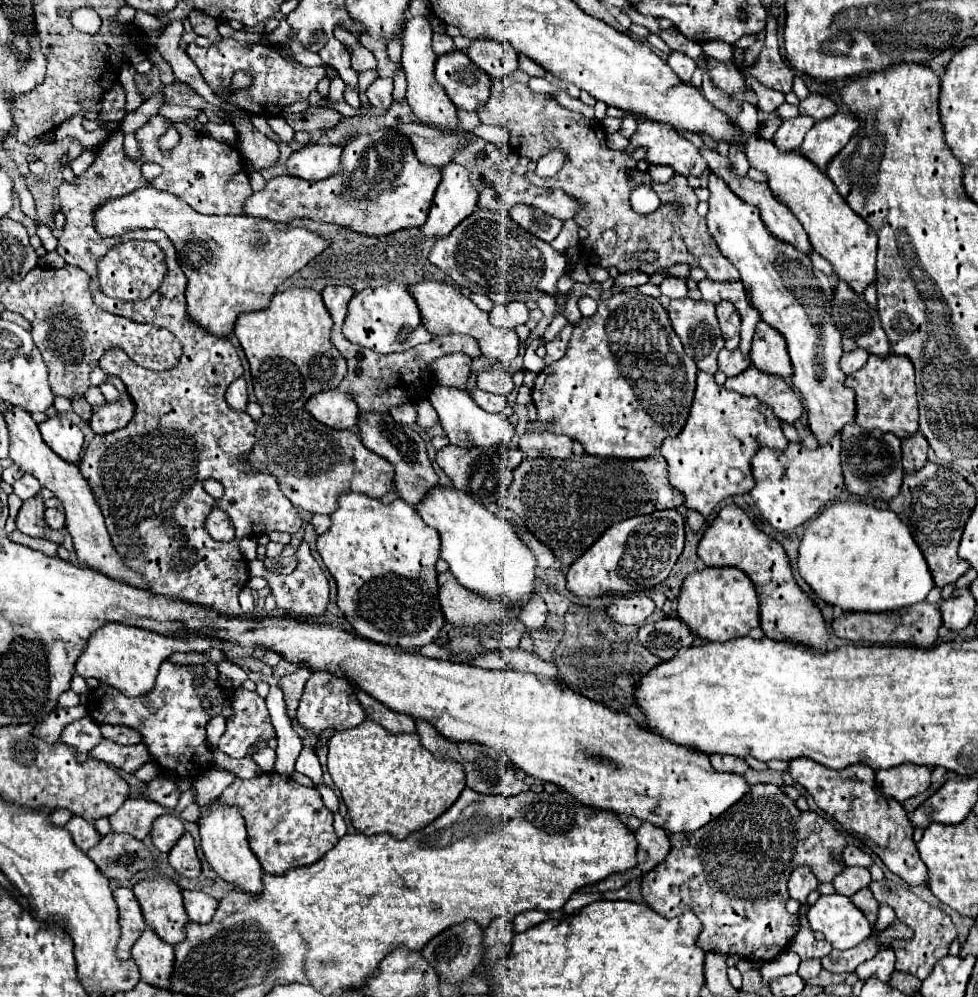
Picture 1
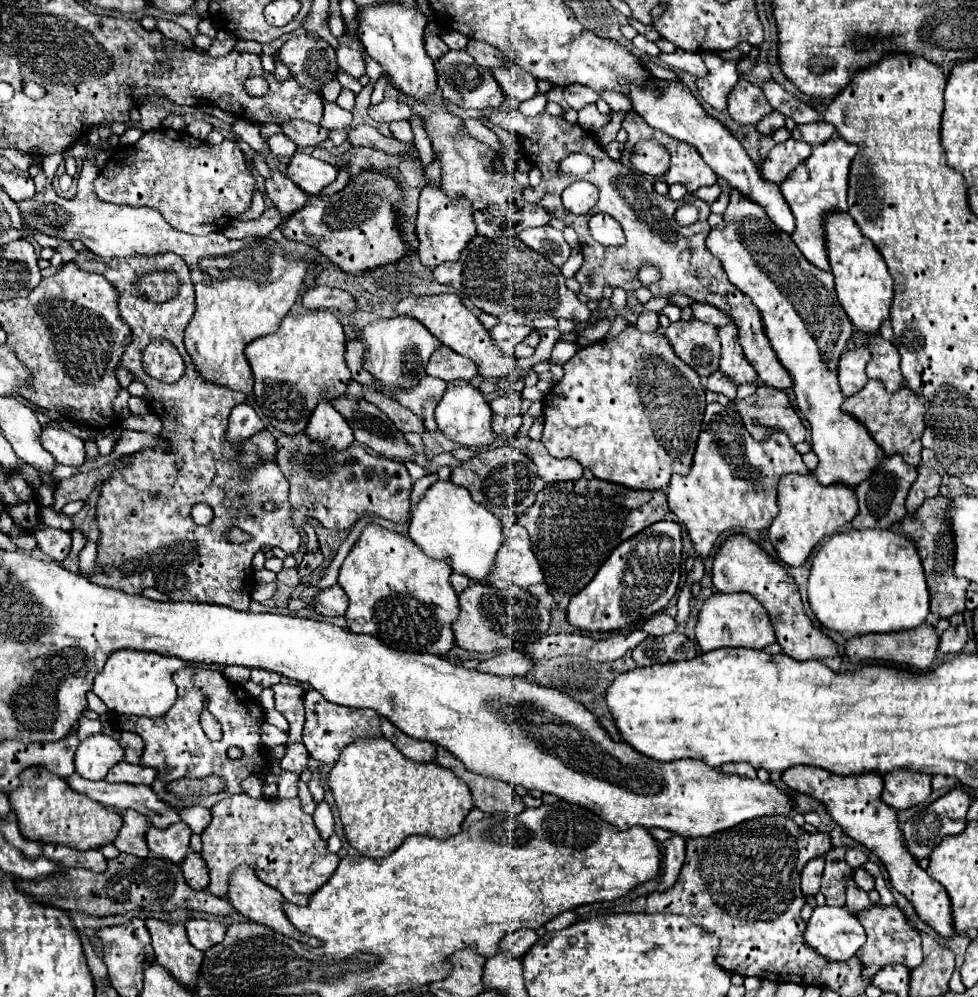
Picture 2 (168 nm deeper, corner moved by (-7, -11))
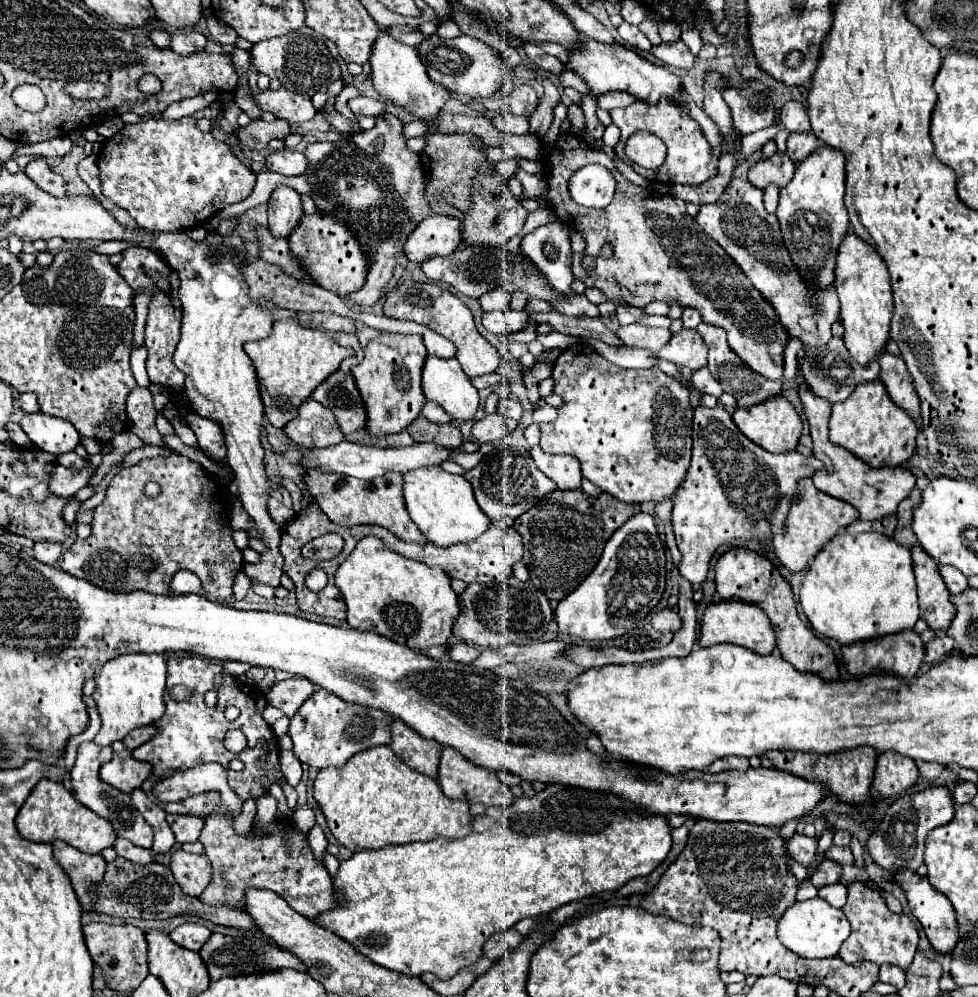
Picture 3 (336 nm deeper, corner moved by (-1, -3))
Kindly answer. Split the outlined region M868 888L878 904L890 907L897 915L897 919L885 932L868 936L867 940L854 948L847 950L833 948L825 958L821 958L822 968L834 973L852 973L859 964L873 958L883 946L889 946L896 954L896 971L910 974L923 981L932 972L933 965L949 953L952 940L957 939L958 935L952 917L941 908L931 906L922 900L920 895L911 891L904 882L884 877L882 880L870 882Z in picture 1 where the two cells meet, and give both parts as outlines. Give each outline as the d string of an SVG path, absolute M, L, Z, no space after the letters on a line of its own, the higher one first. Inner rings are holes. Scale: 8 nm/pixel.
M884 877L882 880L870 882L868 888L878 904L890 907L897 915L897 919L913 931L912 939L894 939L889 945L896 954L896 971L910 974L923 981L932 972L933 965L949 953L952 940L957 939L958 935L952 917L941 908L931 906L922 900L920 895L911 891L904 882Z
M895 919L895 922L885 932L868 936L867 940L864 940L854 948L847 950L833 948L825 958L821 958L822 968L834 973L852 973L859 964L873 958L883 946L889 946L892 940L908 940L912 939L912 936L912 929L902 924L899 919Z

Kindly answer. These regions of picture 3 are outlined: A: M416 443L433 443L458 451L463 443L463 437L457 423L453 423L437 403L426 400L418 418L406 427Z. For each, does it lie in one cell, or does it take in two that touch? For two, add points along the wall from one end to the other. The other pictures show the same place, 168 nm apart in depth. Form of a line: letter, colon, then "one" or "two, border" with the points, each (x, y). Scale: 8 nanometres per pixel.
A: two, border (419, 416), (422, 415), (430, 421), (439, 423), (451, 421)

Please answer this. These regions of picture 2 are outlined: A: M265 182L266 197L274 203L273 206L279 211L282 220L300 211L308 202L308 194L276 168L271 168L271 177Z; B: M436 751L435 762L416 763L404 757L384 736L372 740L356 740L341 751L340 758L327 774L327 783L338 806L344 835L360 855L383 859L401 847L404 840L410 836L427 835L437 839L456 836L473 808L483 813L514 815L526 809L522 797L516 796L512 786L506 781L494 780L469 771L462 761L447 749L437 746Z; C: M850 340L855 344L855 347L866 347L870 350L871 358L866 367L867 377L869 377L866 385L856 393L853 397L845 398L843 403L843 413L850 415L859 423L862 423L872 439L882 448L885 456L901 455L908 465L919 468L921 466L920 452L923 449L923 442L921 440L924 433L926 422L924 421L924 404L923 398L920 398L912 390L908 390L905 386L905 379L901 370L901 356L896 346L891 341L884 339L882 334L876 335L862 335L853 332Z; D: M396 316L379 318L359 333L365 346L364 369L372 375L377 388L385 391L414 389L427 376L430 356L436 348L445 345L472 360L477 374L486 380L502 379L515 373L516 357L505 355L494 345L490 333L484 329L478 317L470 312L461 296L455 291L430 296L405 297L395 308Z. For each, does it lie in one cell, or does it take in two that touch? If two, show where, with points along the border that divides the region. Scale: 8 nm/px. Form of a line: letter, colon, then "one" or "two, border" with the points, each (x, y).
A: one
B: two, border (435, 762), (443, 768), (448, 768), (469, 788), (474, 807)
C: two, border (869, 378), (876, 378), (890, 392), (897, 390), (902, 385), (904, 386)
D: two, border (396, 316), (401, 315), (415, 318), (442, 344)

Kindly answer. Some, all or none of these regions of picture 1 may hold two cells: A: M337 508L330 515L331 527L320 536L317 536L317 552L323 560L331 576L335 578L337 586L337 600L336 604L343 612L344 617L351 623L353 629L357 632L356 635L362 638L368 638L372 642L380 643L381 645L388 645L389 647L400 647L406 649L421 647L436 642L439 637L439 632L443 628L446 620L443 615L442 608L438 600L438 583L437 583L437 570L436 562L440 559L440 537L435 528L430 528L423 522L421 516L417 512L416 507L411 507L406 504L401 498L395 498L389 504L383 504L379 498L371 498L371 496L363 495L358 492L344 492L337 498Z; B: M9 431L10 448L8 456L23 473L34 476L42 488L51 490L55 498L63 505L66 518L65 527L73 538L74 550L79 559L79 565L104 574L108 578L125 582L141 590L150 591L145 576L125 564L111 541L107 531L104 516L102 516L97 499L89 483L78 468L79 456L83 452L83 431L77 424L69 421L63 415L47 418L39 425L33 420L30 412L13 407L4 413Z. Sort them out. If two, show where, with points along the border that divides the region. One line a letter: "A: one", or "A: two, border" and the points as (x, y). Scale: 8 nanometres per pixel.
A: one
B: two, border (38, 425), (44, 443), (62, 459), (77, 465)

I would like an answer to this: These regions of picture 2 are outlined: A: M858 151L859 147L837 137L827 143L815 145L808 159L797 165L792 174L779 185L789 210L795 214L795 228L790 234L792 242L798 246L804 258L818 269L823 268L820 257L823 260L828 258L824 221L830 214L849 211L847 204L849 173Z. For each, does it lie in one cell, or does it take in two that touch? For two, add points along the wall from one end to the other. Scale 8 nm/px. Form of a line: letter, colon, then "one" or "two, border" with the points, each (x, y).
A: one

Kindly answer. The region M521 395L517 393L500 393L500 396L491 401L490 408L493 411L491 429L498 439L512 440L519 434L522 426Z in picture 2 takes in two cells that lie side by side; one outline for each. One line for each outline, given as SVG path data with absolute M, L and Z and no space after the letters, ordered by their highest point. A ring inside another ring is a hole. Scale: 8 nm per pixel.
M502 392L489 405L492 408L493 414L504 417L521 416L521 399L523 397L518 392L510 394Z
M493 414L491 429L498 439L512 440L519 434L519 429L522 426L522 416L499 416Z

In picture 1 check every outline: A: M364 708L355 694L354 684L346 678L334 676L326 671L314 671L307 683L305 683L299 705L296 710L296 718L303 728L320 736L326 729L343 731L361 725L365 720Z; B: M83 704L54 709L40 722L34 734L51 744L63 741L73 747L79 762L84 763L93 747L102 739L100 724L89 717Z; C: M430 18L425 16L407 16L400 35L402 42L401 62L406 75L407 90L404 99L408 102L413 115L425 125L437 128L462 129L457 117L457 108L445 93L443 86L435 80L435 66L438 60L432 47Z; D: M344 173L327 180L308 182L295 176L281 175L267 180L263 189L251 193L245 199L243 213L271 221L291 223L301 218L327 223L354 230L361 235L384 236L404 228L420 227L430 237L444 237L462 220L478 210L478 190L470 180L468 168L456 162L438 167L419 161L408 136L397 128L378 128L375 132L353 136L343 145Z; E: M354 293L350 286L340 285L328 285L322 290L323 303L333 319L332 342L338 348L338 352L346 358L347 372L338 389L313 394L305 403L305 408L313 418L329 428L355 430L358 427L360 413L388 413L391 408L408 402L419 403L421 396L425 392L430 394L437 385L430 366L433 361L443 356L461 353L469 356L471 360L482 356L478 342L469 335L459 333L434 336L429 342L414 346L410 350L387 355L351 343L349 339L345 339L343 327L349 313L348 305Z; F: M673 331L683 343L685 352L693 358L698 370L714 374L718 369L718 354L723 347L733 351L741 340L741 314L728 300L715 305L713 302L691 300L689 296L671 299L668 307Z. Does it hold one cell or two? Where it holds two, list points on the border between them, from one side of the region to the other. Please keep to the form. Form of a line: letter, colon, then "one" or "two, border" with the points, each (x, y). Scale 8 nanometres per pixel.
A: one
B: two, border (87, 715), (70, 722), (60, 732), (60, 740)
C: one
D: two, border (441, 167), (440, 181), (432, 195), (426, 219), (420, 227)
E: two, border (337, 389), (348, 392), (355, 400), (360, 412)
F: two, border (716, 305), (717, 325), (724, 337), (725, 346)

